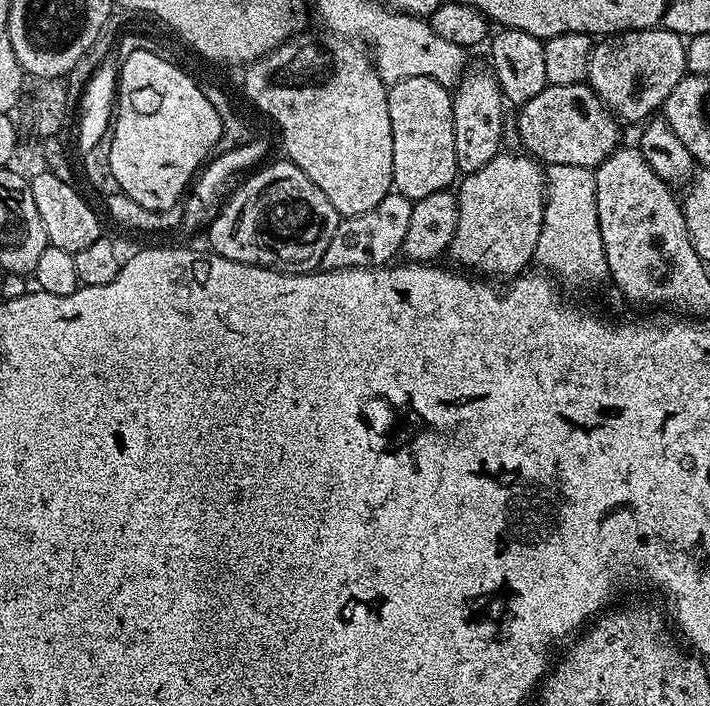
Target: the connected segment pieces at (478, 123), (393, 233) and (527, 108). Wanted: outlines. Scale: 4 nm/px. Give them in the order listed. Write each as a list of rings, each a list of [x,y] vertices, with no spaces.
[[[469,67],[460,77],[459,84],[454,89],[452,109],[454,110],[454,156],[456,167],[461,173],[477,172],[482,166],[487,166],[505,147],[504,144],[504,108],[506,101],[500,90],[500,81],[487,67]]]
[[[393,190],[382,198],[382,202],[378,202],[374,210],[343,217],[334,238],[330,238],[330,246],[326,246],[326,254],[322,254],[320,268],[333,272],[343,268],[383,268],[391,265],[401,255],[400,247],[406,238],[406,230],[410,230],[413,203],[410,198]]]
[[[587,83],[549,84],[542,90],[542,94],[534,94],[534,98],[530,98],[530,102],[523,104],[519,112],[520,138],[529,148],[525,149],[537,161],[543,162],[545,165],[565,164],[595,170],[610,153],[615,152],[622,144],[622,140],[620,140],[621,121]]]

